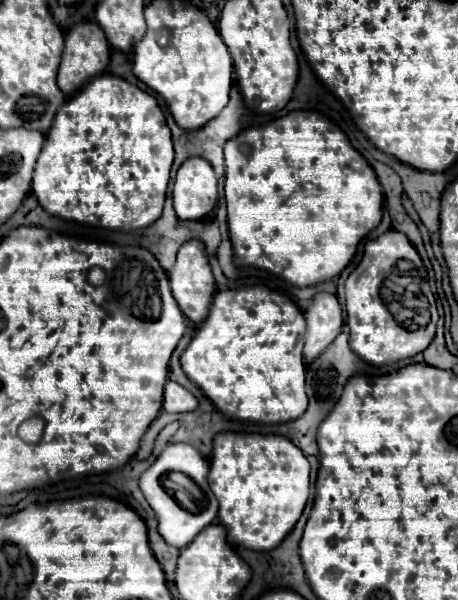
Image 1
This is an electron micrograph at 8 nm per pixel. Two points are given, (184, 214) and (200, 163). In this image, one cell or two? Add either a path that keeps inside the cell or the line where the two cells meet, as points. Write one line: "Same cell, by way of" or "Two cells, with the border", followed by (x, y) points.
Same cell, by way of (180, 195), (189, 168)

